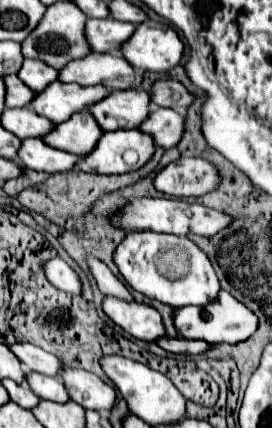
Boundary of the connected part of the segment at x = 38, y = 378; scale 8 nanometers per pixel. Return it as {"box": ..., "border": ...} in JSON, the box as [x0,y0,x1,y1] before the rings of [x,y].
{"box":[26,373,70,403],"border":[[[28,373],[26,381],[28,381],[30,389],[32,389],[40,399],[56,401],[56,403],[66,403],[66,401],[70,399],[64,383],[58,381],[58,379],[54,379],[54,377],[40,375],[40,373]]]}

